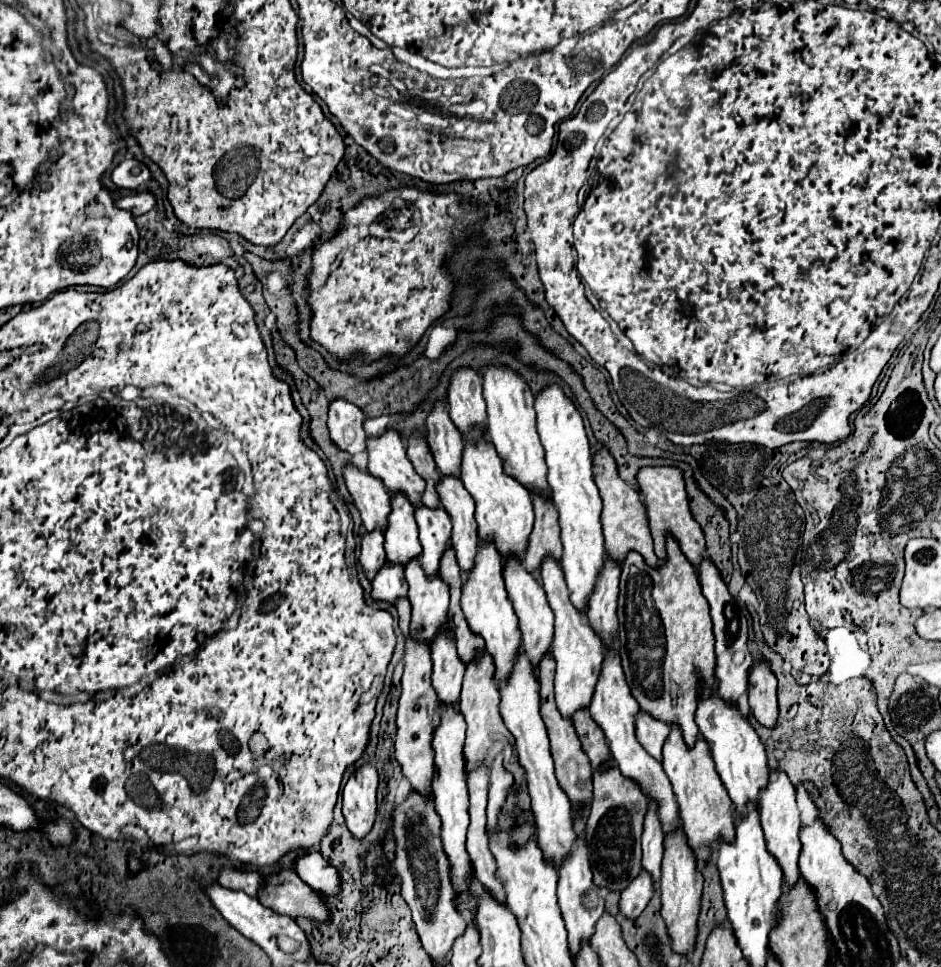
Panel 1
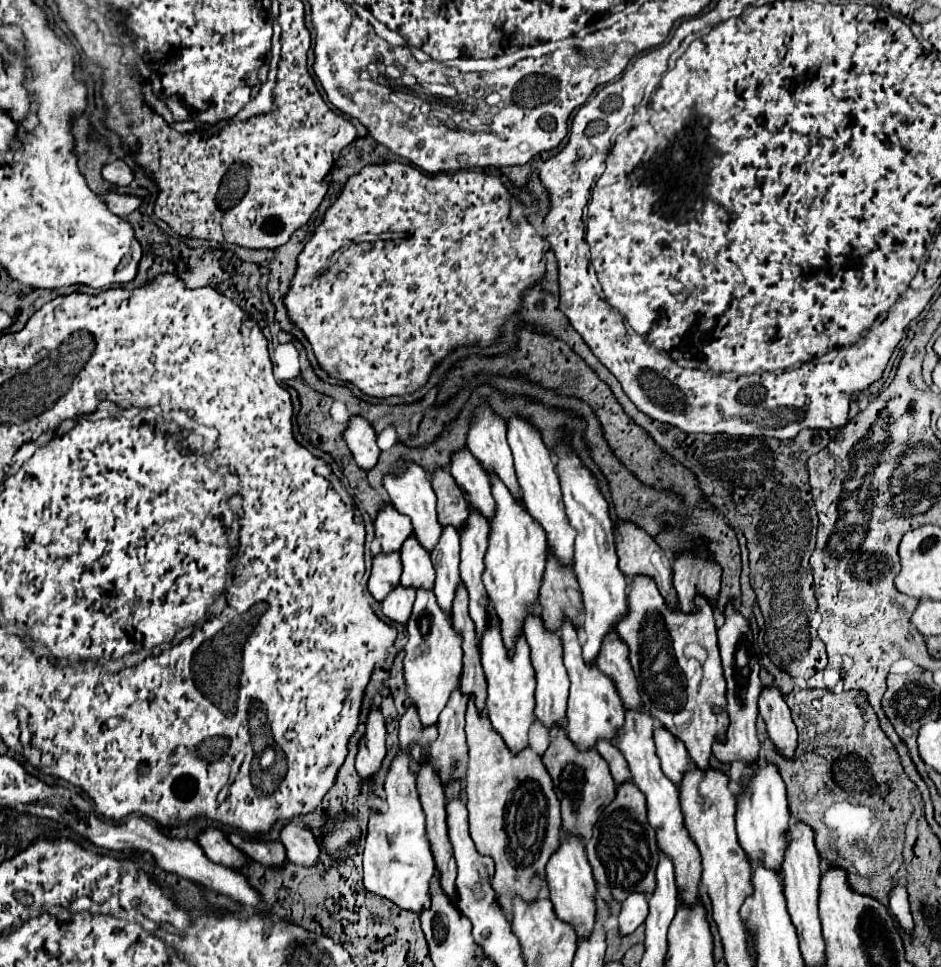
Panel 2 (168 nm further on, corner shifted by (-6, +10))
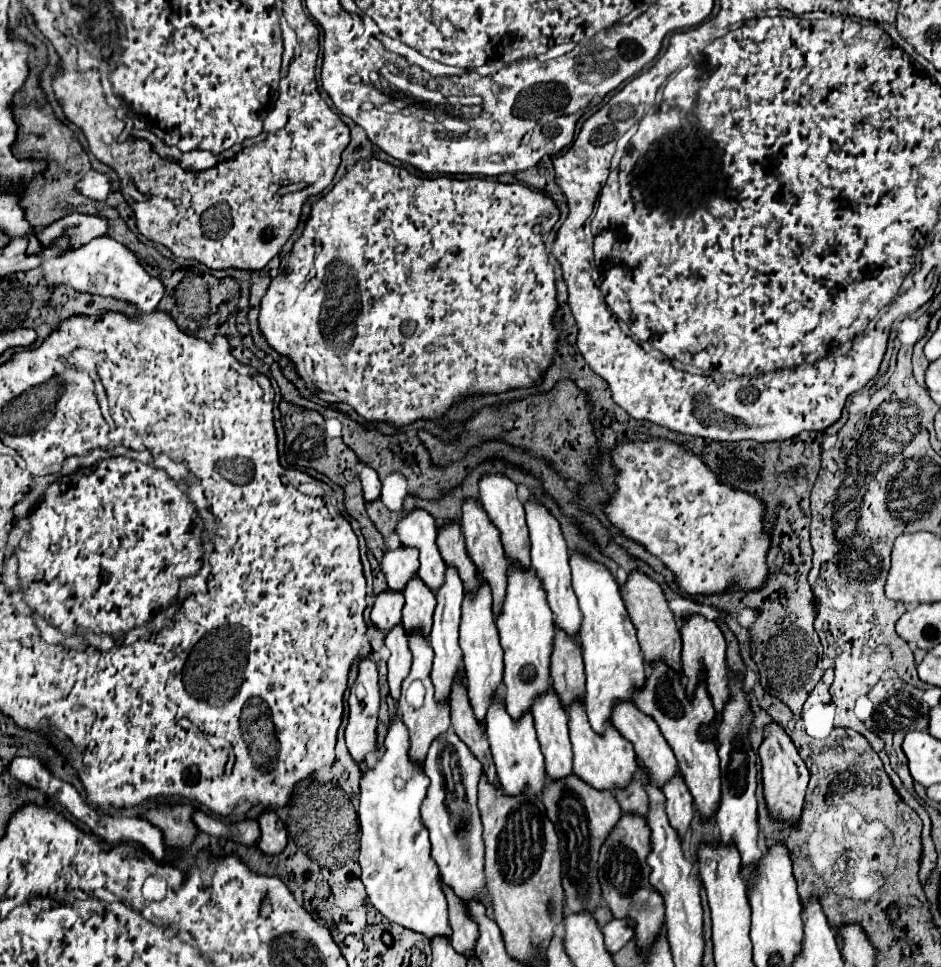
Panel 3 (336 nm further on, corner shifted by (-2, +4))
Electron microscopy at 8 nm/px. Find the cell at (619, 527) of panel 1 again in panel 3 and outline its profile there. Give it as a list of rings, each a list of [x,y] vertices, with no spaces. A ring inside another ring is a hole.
[[[631,570],[627,580],[621,586],[621,598],[627,606],[631,622],[637,628],[637,638],[639,638],[645,660],[647,662],[665,660],[671,668],[681,672],[681,636],[679,636],[675,616],[667,606],[667,598],[659,582],[655,582],[651,576],[643,574],[641,570]]]

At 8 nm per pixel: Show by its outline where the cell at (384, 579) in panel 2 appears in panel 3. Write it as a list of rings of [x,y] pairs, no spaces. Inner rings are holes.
[[[387,588],[375,596],[371,620],[379,630],[387,634],[387,628],[391,628],[391,624],[401,622],[401,608],[403,608],[403,594]]]

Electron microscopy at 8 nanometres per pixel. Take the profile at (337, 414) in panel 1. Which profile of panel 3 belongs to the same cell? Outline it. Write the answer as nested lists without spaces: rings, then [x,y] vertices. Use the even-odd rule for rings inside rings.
[[[357,462],[357,472],[359,472],[359,480],[365,492],[365,500],[371,502],[381,494],[381,482],[377,472],[367,464],[367,462]]]

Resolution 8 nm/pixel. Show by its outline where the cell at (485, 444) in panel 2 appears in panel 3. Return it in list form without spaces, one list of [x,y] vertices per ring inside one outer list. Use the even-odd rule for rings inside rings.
[[[493,472],[493,474],[483,474],[479,480],[479,496],[481,496],[481,504],[487,508],[487,514],[495,520],[501,536],[503,536],[503,548],[505,548],[505,556],[521,566],[529,566],[529,532],[527,532],[527,524],[525,524],[525,512],[523,512],[523,504],[517,498],[517,486],[511,478],[507,478],[503,472]]]

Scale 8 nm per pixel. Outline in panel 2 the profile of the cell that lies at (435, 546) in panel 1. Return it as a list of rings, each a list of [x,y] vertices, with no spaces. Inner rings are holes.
[[[453,526],[443,528],[439,544],[431,552],[431,562],[437,572],[433,592],[437,596],[439,608],[443,608],[451,616],[451,604],[453,604],[457,586],[461,584],[461,578],[459,578],[459,534]]]

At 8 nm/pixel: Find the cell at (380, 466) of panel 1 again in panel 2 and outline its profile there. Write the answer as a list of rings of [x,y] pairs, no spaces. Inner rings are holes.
[[[409,464],[401,476],[393,476],[393,474],[385,476],[383,486],[385,486],[395,510],[399,510],[399,514],[405,514],[411,518],[411,522],[415,526],[415,538],[419,538],[421,546],[427,548],[427,552],[431,552],[435,548],[435,542],[439,540],[439,530],[443,530],[443,528],[441,528],[441,524],[437,524],[437,510],[435,510],[437,498],[435,498],[427,472],[419,464]]]

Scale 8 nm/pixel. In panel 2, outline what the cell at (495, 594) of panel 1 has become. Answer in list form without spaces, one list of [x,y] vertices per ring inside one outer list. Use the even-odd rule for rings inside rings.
[[[491,618],[489,628],[483,634],[481,642],[481,658],[483,658],[483,670],[487,678],[487,716],[491,720],[493,730],[503,738],[505,746],[511,750],[511,754],[519,754],[523,748],[529,746],[527,732],[535,722],[535,674],[529,660],[529,646],[525,642],[525,636],[517,638],[515,656],[507,656],[507,648],[501,638],[499,622]]]

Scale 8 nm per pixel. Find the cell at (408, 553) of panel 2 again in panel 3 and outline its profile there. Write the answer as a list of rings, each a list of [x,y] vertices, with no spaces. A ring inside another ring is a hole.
[[[413,576],[405,590],[405,606],[403,606],[403,624],[407,628],[407,632],[411,632],[411,628],[425,628],[425,632],[431,632],[431,612],[435,608],[435,596],[431,592],[431,588],[427,588],[427,584],[419,578]]]

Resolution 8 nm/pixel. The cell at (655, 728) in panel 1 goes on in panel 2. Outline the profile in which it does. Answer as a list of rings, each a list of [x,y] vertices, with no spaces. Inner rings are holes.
[[[663,726],[655,728],[655,744],[657,744],[657,756],[661,760],[663,774],[673,780],[673,784],[679,788],[679,782],[683,774],[689,770],[689,756],[683,748],[683,742],[677,740],[673,734],[669,734]]]

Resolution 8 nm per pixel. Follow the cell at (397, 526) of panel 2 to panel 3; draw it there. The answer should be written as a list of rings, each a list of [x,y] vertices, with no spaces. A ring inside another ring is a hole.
[[[401,544],[399,548],[387,548],[381,560],[381,570],[387,578],[387,586],[391,590],[403,592],[403,584],[407,584],[409,576],[417,574],[419,568],[419,552],[413,546]]]

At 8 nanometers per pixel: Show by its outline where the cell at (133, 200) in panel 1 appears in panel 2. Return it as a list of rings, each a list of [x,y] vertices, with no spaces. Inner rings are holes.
[[[109,192],[109,194],[103,196],[103,202],[105,202],[107,208],[111,210],[111,214],[115,214],[115,216],[119,216],[119,218],[127,218],[127,214],[131,214],[131,212],[141,204],[141,198]]]

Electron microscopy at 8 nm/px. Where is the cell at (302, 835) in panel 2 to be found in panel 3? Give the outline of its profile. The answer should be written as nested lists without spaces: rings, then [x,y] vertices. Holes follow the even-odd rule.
[[[263,812],[259,816],[259,826],[261,826],[259,850],[263,850],[269,856],[279,856],[287,848],[285,824],[279,820],[275,812]]]

